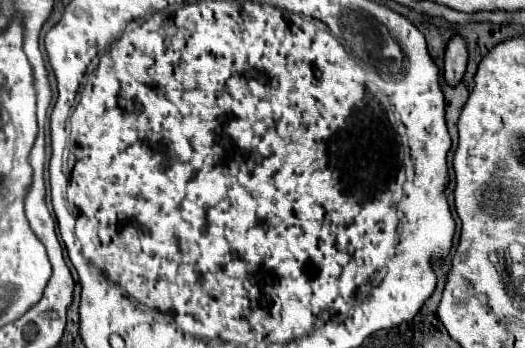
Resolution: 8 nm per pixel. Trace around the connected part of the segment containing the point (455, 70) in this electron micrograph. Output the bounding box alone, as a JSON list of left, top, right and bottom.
[444,36,468,86]

